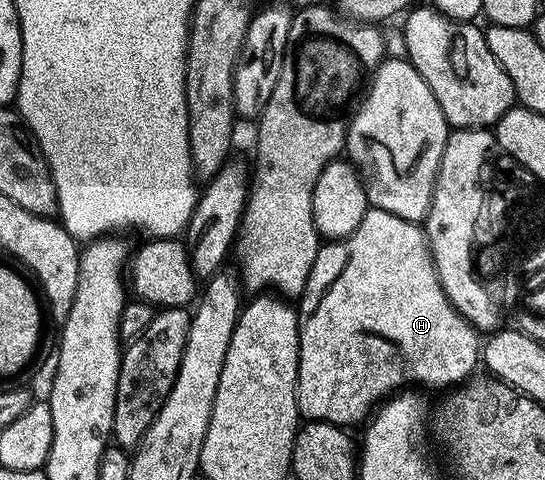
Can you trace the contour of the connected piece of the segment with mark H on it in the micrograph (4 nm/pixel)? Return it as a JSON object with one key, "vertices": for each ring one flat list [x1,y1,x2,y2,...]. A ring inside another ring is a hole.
{"vertices":[[377,207,368,210,352,235,325,242,321,246,318,257,314,257,314,265,310,269,306,289,298,300,298,311,302,318,300,319,300,368,296,382,296,400,300,406,301,416,308,421,334,423,337,427,345,429,351,428,351,423,363,424,373,414,377,404,409,385,416,385,412,383,433,383,436,387,444,387,447,383,463,384,475,372,472,370,475,369,476,363,478,367,482,359,481,332,471,327,446,297,432,260,432,251,428,248,428,236,417,224,406,221,402,217,394,217,394,213,386,213]]}

